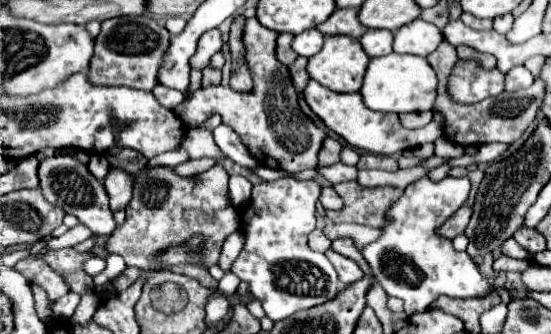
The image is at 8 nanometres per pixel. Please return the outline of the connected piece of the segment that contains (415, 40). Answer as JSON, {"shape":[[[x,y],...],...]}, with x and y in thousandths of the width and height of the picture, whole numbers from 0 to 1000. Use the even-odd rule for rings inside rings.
{"shape":[[[755,54],[751,66],[730,78],[730,90],[715,96],[715,156],[722,162],[751,162],[751,168],[777,168],[784,162],[795,132],[806,120],[806,102],[780,66]]]}

